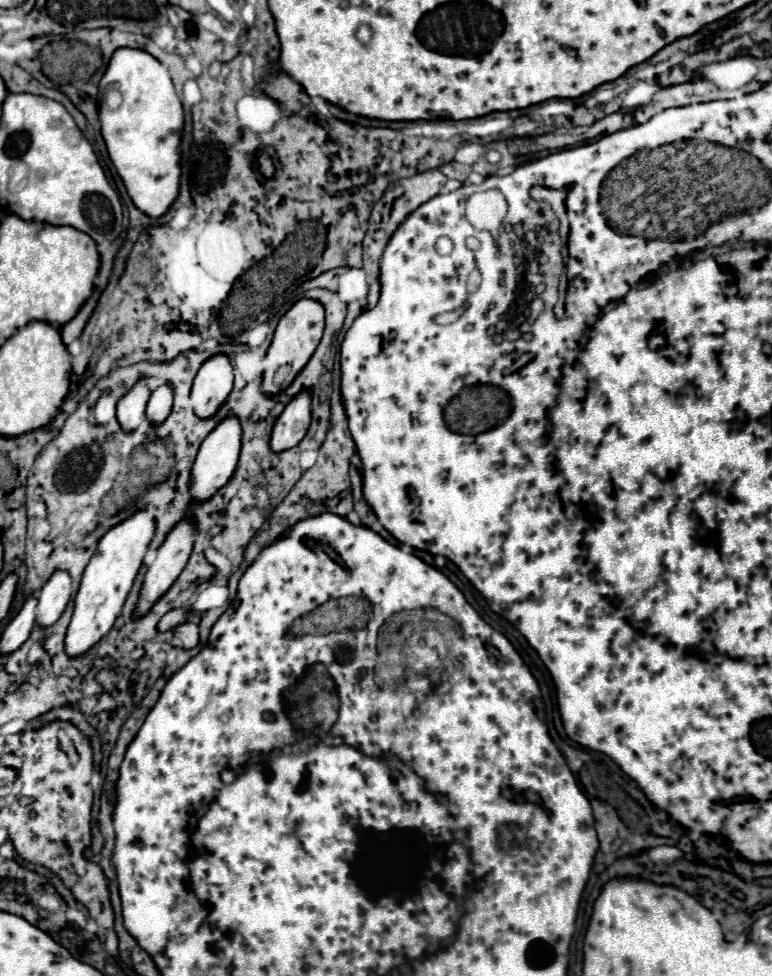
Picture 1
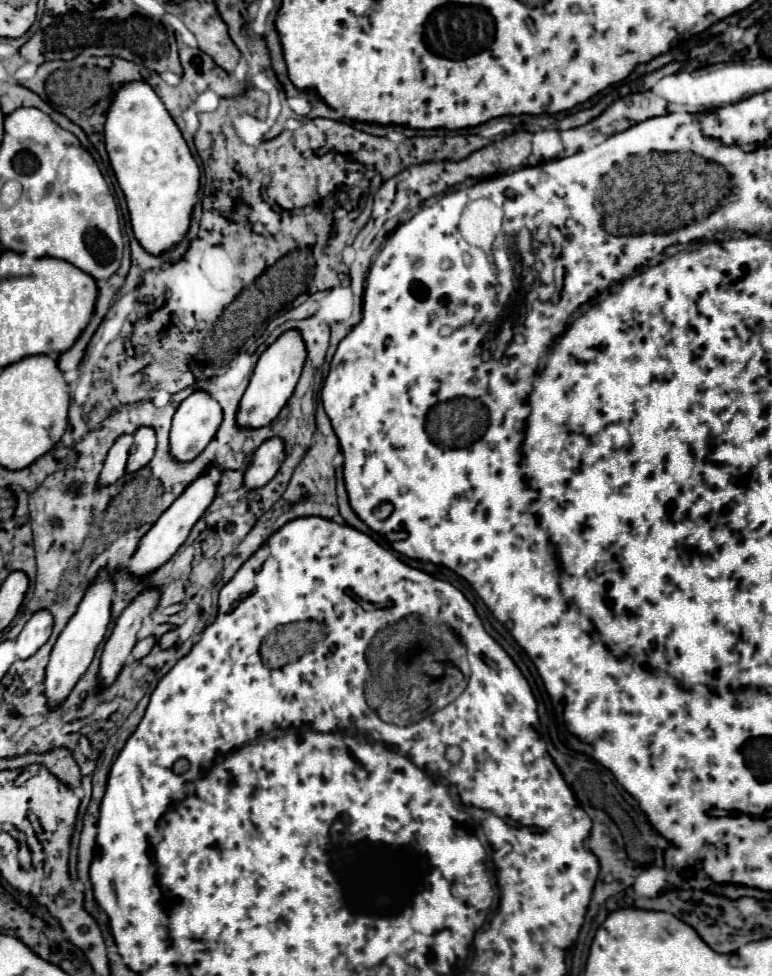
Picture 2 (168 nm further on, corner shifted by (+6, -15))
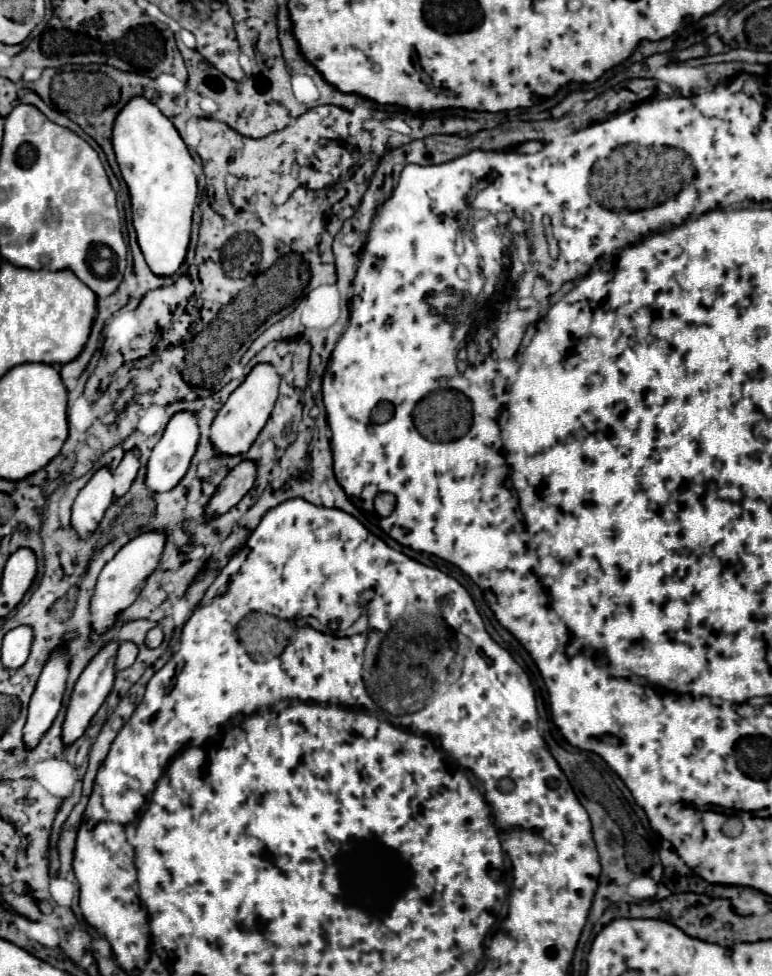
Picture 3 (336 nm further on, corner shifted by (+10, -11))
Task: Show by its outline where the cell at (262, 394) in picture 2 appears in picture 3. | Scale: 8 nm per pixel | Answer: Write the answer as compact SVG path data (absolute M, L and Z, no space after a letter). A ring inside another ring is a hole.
M267 363L255 365L255 369L231 393L231 397L219 409L217 417L211 423L209 441L213 445L213 451L217 451L217 455L241 455L249 451L249 447L253 445L253 441L257 439L259 431L263 429L273 411L273 405L277 401L277 389L279 389L279 373Z

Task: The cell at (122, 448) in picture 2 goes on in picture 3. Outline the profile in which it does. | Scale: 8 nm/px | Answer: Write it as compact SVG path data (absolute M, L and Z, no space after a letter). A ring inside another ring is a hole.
M101 469L79 491L73 503L71 513L73 531L81 539L87 539L99 527L101 515L105 515L109 503L113 503L113 473L109 469Z

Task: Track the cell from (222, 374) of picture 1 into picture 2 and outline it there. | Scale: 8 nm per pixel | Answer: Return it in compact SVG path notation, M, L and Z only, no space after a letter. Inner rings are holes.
M195 391L177 409L171 427L171 455L177 461L195 459L217 433L223 411L207 391Z

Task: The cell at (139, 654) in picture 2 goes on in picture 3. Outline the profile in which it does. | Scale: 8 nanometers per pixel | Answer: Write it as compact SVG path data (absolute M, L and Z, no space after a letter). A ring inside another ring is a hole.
M125 641L119 645L119 651L117 651L117 657L115 657L115 669L121 671L121 669L127 669L133 665L133 661L137 659L137 645L131 643L131 641Z

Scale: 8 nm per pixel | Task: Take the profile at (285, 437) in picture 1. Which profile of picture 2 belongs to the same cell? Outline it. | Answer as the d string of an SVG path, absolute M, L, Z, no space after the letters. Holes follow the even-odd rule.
M281 437L267 439L253 455L249 469L245 473L245 485L249 489L263 487L273 479L273 475L279 471L281 463L285 461L285 443L281 443Z

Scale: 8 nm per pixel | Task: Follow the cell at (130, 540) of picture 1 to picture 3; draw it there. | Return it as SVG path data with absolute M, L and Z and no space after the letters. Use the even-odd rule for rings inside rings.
M57 651L55 655L49 657L47 665L43 667L35 693L31 695L27 723L23 727L25 749L37 747L37 743L51 727L53 719L61 709L61 699L63 699L65 681L67 681L67 663L69 663L69 655L63 651Z

